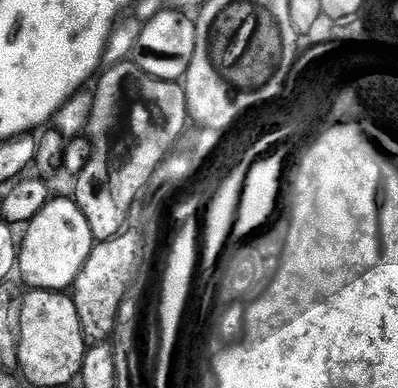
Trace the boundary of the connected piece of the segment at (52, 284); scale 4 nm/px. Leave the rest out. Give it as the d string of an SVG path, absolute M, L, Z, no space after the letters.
M52 198L26 224L18 244L18 276L28 283L29 289L58 292L73 287L94 245L94 225L86 220L84 213L85 209L72 200Z

